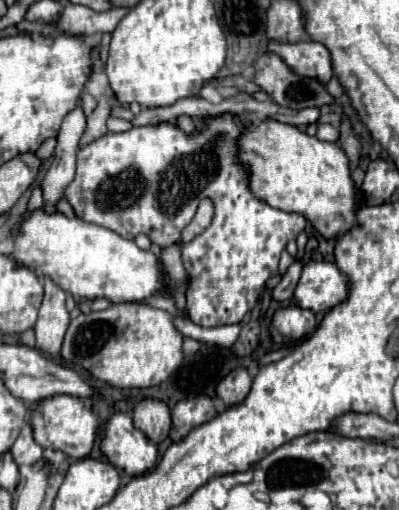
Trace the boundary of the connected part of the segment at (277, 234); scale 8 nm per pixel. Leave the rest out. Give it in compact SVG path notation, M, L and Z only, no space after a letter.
M226 114L222 118L206 120L204 128L194 136L184 134L174 124L132 128L120 134L108 132L104 138L98 138L78 150L76 176L64 190L64 196L78 218L100 224L128 240L134 240L138 234L146 234L160 248L178 244L178 234L196 214L198 202L202 198L210 198L216 208L212 224L192 242L182 246L182 262L190 278L186 290L188 318L204 328L242 322L244 314L254 308L264 282L278 274L280 252L304 230L306 224L302 214L276 210L248 190L246 174L236 164L236 140L242 130L244 124L238 124L230 114Z

